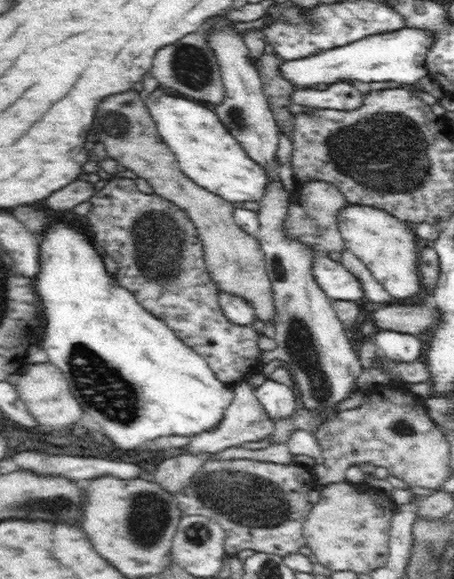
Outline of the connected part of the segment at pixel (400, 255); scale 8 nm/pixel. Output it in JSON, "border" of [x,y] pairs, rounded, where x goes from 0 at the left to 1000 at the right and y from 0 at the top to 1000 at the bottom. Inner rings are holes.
{"border":[[[764,351],[744,368],[744,390],[758,408],[760,427],[784,440],[819,477],[872,516],[903,516],[925,506],[921,409],[907,389],[881,382],[852,364],[819,356]]]}

